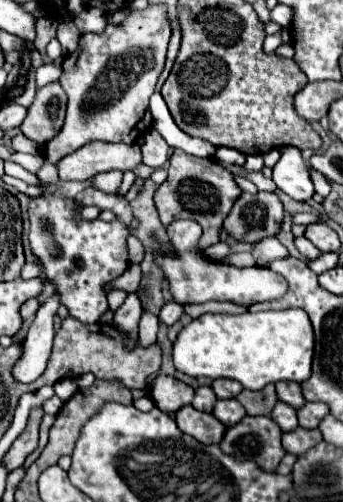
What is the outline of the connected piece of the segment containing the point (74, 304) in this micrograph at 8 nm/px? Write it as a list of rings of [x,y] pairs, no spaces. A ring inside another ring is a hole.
[[[40,195],[30,203],[30,245],[32,253],[42,261],[46,277],[56,285],[62,295],[62,305],[68,307],[70,315],[82,323],[98,323],[108,311],[104,285],[116,279],[128,267],[126,237],[128,229],[122,221],[104,223],[94,221],[72,221],[74,209],[80,203],[64,199],[60,195]],[[50,247],[54,247],[54,261],[50,261]]]

